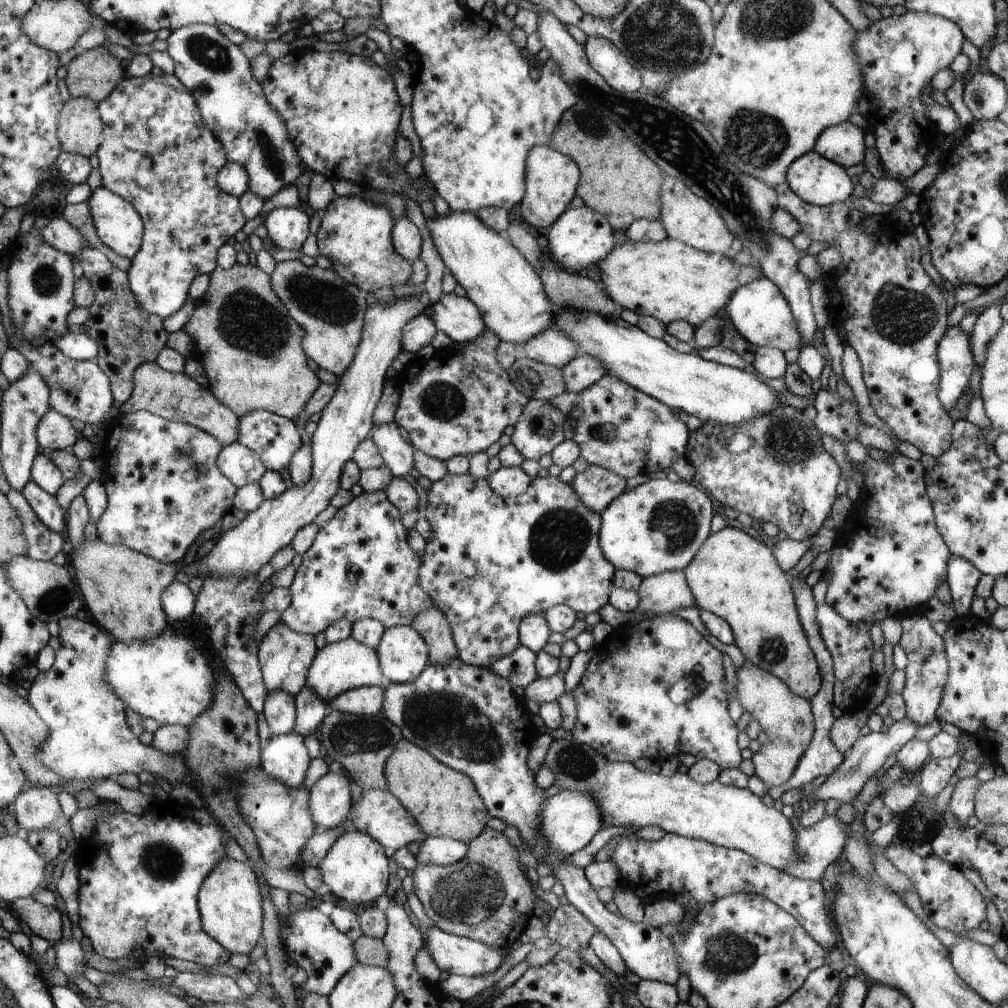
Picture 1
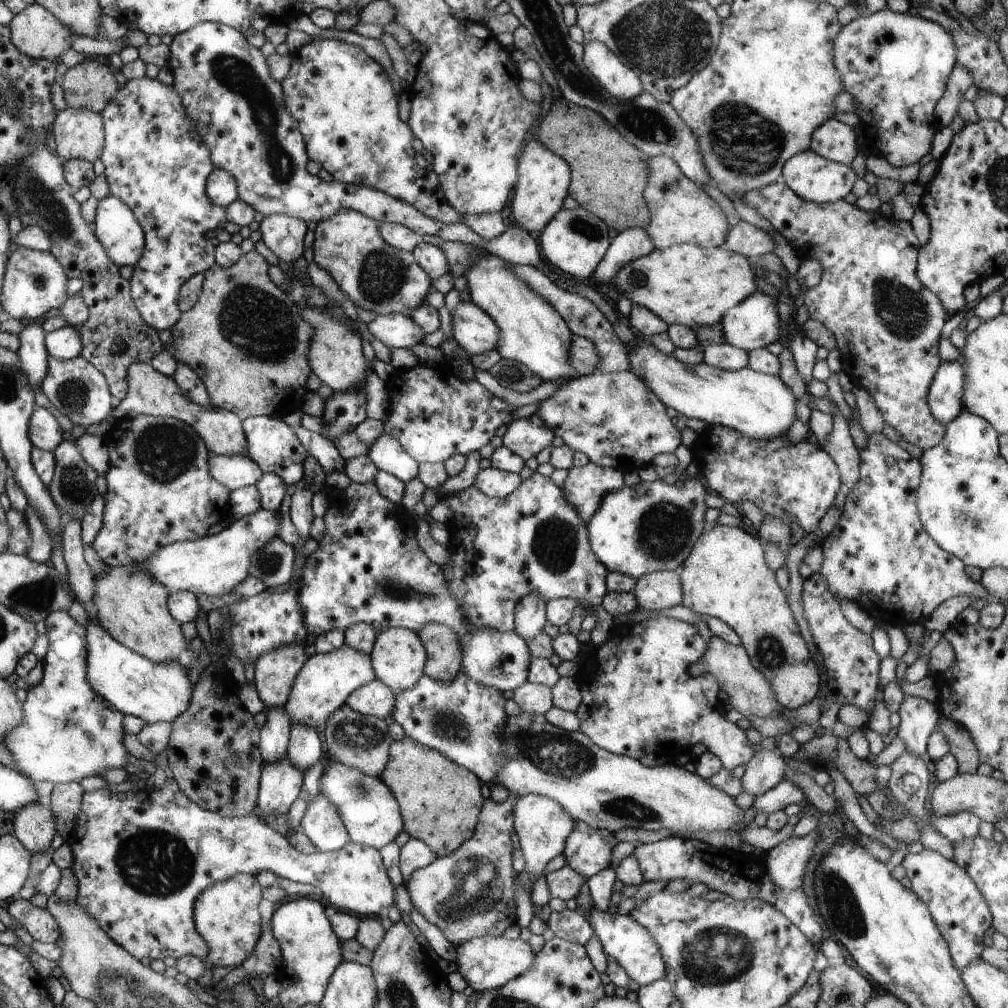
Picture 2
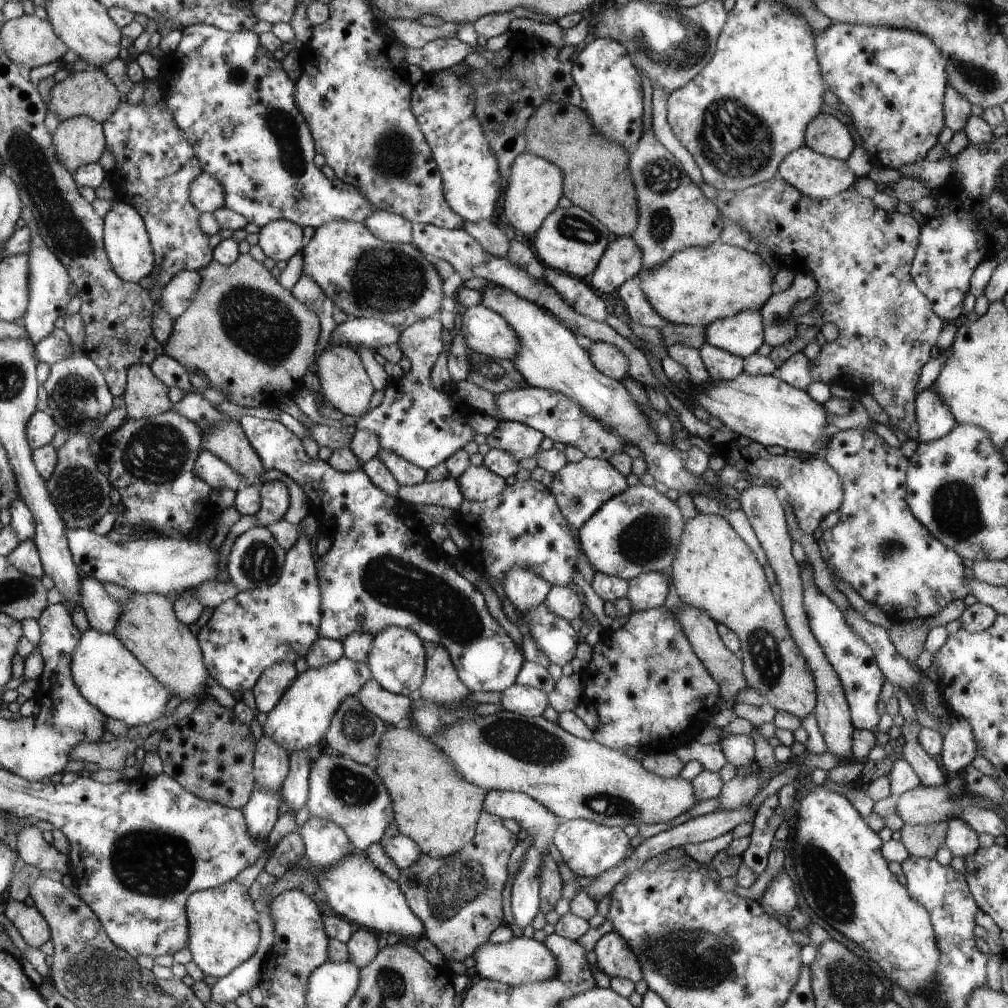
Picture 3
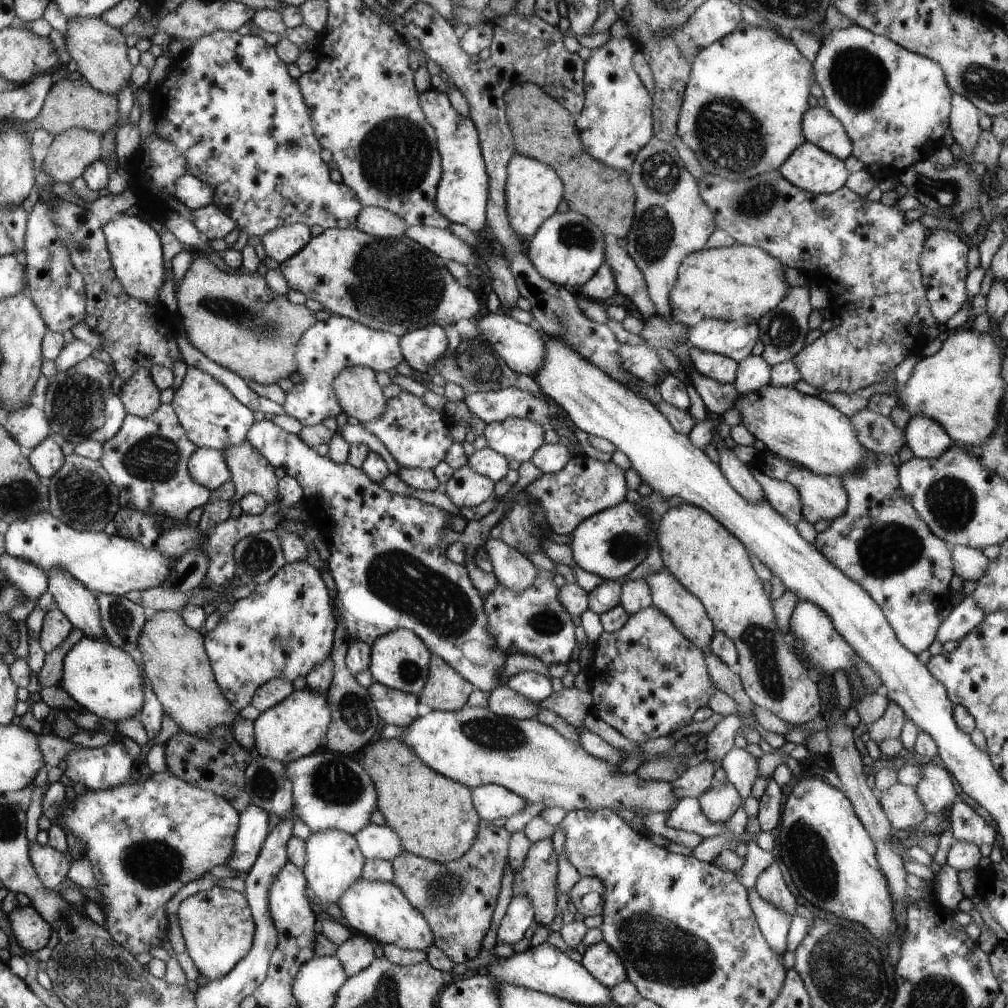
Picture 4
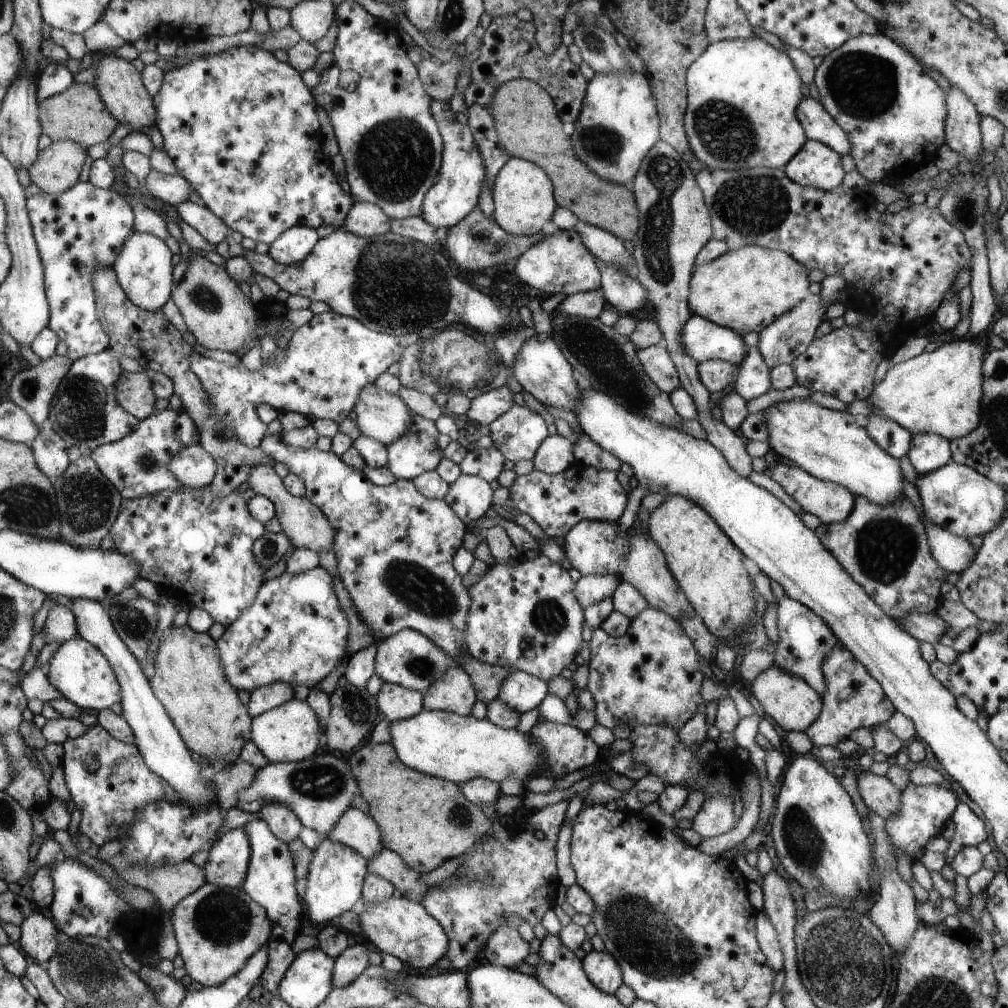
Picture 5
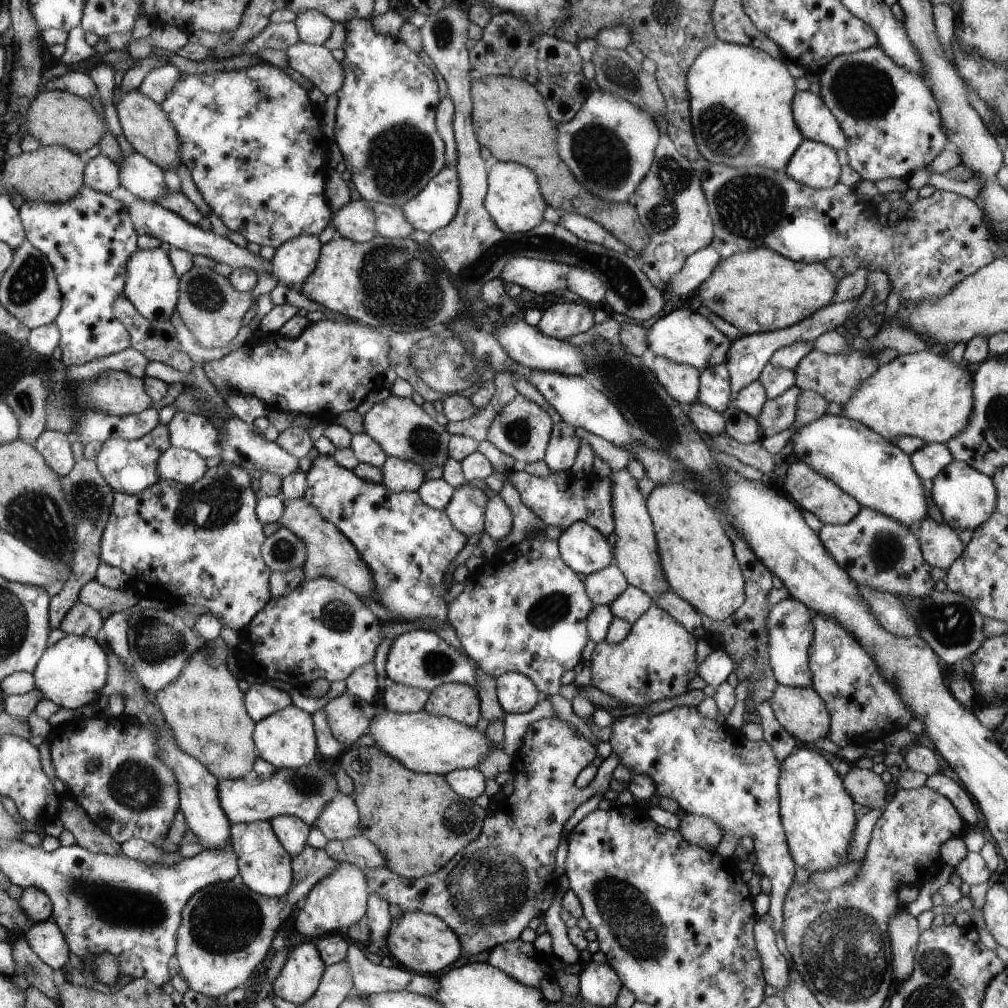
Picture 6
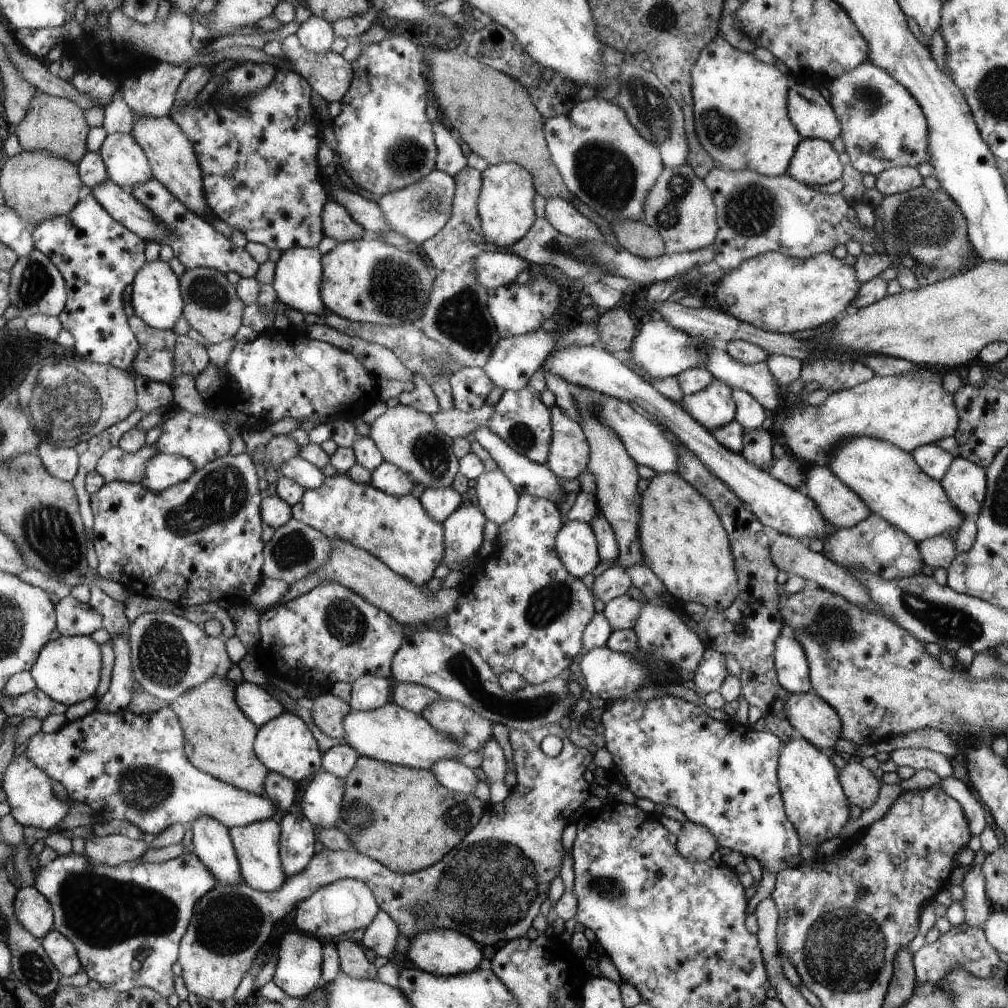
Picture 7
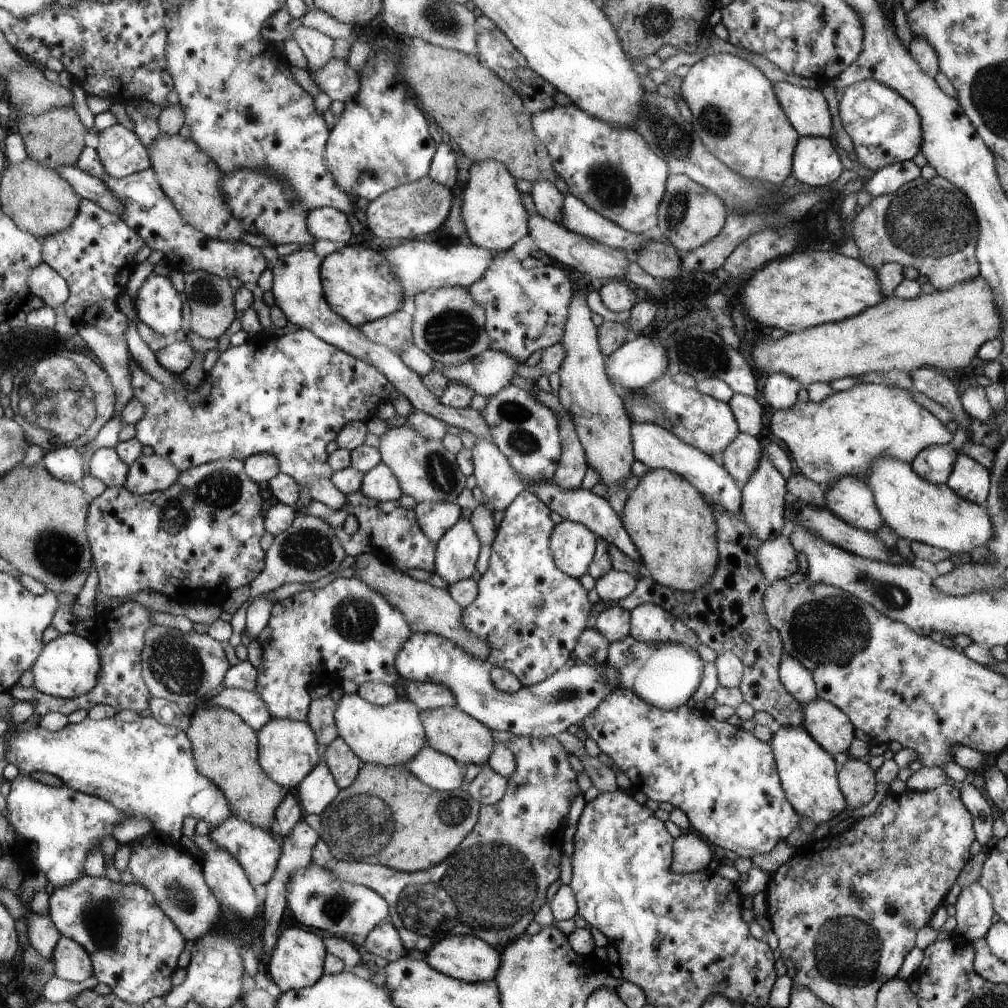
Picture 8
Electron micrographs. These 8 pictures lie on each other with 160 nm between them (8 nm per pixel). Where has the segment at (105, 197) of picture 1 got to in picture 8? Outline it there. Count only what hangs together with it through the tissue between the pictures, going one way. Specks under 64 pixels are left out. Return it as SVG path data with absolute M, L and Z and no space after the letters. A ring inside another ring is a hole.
M150 273L140 286L136 298L133 299L133 305L139 320L153 328L157 333L166 336L180 331L180 326L182 326L182 314L180 314L182 312L182 298L167 276Z

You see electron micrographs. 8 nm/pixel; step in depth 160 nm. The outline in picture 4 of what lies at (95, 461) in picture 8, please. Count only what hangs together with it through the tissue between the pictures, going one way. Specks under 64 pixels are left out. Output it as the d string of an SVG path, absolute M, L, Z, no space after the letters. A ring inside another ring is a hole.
M162 405L153 415L147 418L128 415L123 422L123 428L111 440L102 443L104 454L100 464L106 470L110 481L119 489L120 507L138 508L143 512L166 514L173 520L187 520L195 508L203 508L211 500L211 490L200 485L188 472L188 460L196 446L187 436L186 430L175 413L174 406Z

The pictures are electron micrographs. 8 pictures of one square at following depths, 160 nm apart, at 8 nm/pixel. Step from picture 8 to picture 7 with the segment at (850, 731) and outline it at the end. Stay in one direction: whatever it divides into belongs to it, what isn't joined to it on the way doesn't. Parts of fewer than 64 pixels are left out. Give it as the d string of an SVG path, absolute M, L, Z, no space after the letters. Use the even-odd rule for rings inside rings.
M813 690L804 694L788 693L783 707L792 728L820 750L834 748L836 740L841 738L839 716Z

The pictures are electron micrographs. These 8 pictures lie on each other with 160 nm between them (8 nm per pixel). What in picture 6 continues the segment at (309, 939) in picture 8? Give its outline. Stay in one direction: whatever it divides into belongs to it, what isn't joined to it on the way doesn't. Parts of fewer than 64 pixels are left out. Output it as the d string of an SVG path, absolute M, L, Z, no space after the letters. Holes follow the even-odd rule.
M314 943L292 945L281 972L268 985L267 991L272 996L302 1006L318 991L326 969L327 964Z

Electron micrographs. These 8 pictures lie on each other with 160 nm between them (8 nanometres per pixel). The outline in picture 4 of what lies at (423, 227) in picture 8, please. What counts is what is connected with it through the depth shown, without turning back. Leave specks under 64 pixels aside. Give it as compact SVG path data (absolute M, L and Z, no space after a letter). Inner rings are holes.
M433 87L424 92L423 111L428 112L428 120L432 120L435 132L440 132L439 156L444 156L444 180L440 180L435 195L439 212L451 223L481 233L486 224L489 182L476 125L470 117L460 115L454 110L448 95Z

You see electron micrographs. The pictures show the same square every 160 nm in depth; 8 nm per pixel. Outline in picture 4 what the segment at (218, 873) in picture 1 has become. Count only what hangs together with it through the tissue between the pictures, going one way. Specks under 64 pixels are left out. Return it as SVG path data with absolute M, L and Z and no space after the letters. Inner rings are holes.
M214 886L210 890L199 890L197 894L186 898L178 906L178 926L180 928L183 940L188 950L188 956L194 962L200 975L205 976L210 981L223 979L239 963L251 953L254 947L256 924L255 918L252 917L250 902L240 892L234 892L230 888L221 888Z

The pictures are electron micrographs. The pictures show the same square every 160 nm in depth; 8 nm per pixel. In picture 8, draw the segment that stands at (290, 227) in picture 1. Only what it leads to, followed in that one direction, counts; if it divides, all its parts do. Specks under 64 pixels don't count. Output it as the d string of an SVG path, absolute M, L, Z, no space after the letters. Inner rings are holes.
M315 249L296 250L276 259L274 268L270 270L273 280L271 291L275 304L282 309L282 312L287 316L287 320L298 324L302 329L308 329L315 333L317 337L320 337L320 340L327 341L328 344L335 345L336 348L346 350L352 356L367 361L369 365L379 369L381 373L384 373L384 376L387 376L396 385L399 392L406 396L414 409L427 412L443 420L446 424L458 426L466 432L471 432L477 439L494 442L491 428L480 411L470 407L455 409L442 404L440 399L428 390L427 385L423 383L423 379L402 362L398 354L384 345L368 340L362 330L344 320L339 313L331 308L331 305L327 303L326 293L323 291L322 262L323 257Z

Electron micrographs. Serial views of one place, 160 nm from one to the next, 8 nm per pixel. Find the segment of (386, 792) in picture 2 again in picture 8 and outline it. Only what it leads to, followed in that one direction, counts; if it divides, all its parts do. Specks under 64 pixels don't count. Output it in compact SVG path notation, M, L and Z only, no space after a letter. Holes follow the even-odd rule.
M119 713L114 717L98 720L87 716L80 723L68 723L56 732L38 726L23 733L8 730L4 736L7 742L7 764L15 764L20 773L28 775L36 771L48 772L60 778L72 790L100 797L128 815L150 820L156 831L171 836L174 840L182 841L182 822L188 816L204 820L212 828L221 825L232 815L235 816L223 789L199 772L187 733L172 725L158 723L151 714L126 716Z

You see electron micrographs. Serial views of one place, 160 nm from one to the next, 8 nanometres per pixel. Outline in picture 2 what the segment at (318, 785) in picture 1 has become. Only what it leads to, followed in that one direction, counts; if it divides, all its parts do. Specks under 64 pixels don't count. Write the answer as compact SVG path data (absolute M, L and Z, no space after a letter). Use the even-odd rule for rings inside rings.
M320 793L307 803L300 829L320 853L339 851L351 840L339 809L327 796Z

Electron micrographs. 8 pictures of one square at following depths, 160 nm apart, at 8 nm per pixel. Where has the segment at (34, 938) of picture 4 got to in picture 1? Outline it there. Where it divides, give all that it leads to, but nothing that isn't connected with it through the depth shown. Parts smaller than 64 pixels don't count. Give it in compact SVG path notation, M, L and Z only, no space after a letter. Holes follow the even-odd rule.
M36 897L15 900L12 904L16 919L26 922L34 935L58 943L62 938L62 914L54 905L42 906Z

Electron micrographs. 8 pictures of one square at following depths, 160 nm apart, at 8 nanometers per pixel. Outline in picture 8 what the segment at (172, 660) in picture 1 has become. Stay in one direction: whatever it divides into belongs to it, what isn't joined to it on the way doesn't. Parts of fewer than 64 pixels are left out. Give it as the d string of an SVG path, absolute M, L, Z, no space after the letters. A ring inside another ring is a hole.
M72 633L60 635L44 645L38 659L31 668L33 684L40 692L61 699L73 699L86 695L99 683L102 658L93 641Z

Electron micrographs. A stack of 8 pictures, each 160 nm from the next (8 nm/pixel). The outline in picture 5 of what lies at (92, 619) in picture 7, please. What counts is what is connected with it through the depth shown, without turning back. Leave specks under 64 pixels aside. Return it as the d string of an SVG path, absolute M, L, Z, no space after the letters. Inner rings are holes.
M55 605L48 612L48 619L43 630L46 638L48 638L48 643L60 642L62 645L78 636L79 624L71 609L66 606Z

